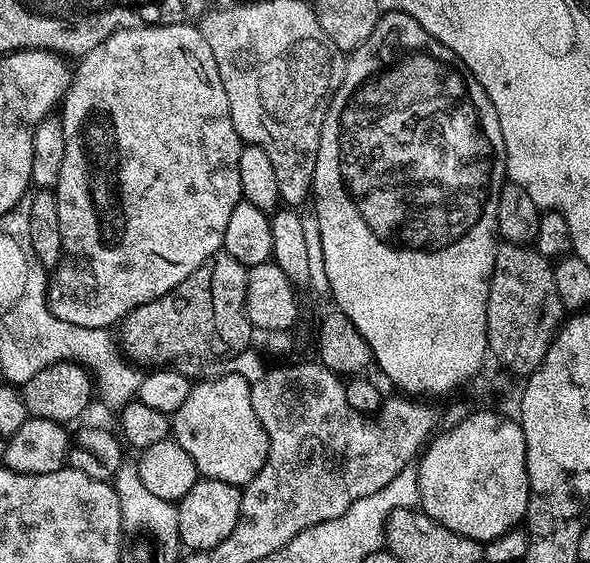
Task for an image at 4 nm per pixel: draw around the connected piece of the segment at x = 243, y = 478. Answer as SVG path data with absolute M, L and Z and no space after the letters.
M233 373L219 379L206 379L203 383L195 382L188 393L188 401L184 401L172 416L172 437L186 450L188 457L196 461L199 476L231 483L239 489L264 469L264 461L268 457L268 433L264 433L264 425L260 425L260 417L256 417L256 409L252 409L250 384L244 377Z

